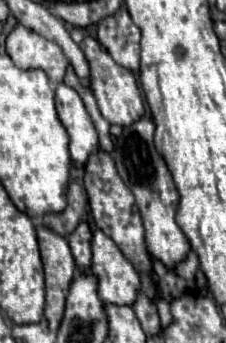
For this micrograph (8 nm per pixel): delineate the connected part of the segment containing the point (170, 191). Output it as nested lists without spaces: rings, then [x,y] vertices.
[[[142,118],[138,122],[134,122],[132,126],[124,128],[122,136],[118,138],[118,142],[114,146],[112,156],[114,156],[114,162],[116,162],[122,182],[134,194],[138,210],[142,214],[144,228],[146,228],[148,252],[152,254],[152,258],[160,260],[168,270],[176,270],[176,266],[186,260],[186,256],[190,252],[190,242],[174,220],[176,208],[178,208],[178,192],[172,182],[172,176],[166,168],[164,158],[154,148],[152,136],[154,136],[154,122],[150,118]]]

